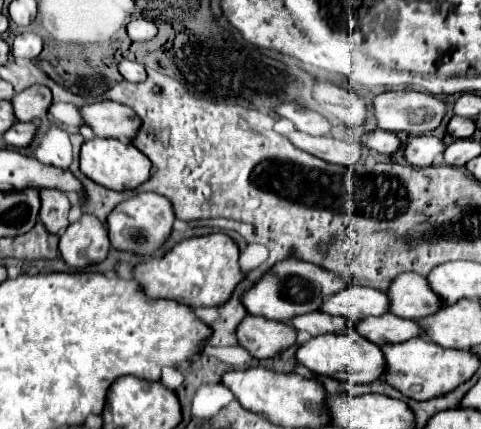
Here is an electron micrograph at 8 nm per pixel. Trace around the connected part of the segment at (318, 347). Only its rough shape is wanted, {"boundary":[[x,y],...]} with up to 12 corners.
{"boundary":[[322,334],[296,352],[318,376],[370,384],[386,372],[364,336]]}

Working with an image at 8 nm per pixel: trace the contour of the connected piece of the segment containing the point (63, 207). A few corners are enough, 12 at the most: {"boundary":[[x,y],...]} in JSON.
{"boundary":[[40,190],[40,220],[50,234],[68,226],[70,200],[60,190]]}

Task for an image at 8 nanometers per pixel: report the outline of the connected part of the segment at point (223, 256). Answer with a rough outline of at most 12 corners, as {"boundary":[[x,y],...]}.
{"boundary":[[226,234],[134,270],[150,298],[218,308],[244,278]]}

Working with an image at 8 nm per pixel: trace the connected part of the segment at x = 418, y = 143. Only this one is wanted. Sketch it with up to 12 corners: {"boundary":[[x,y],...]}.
{"boundary":[[436,136],[410,138],[404,154],[412,166],[432,166],[446,144]]}

